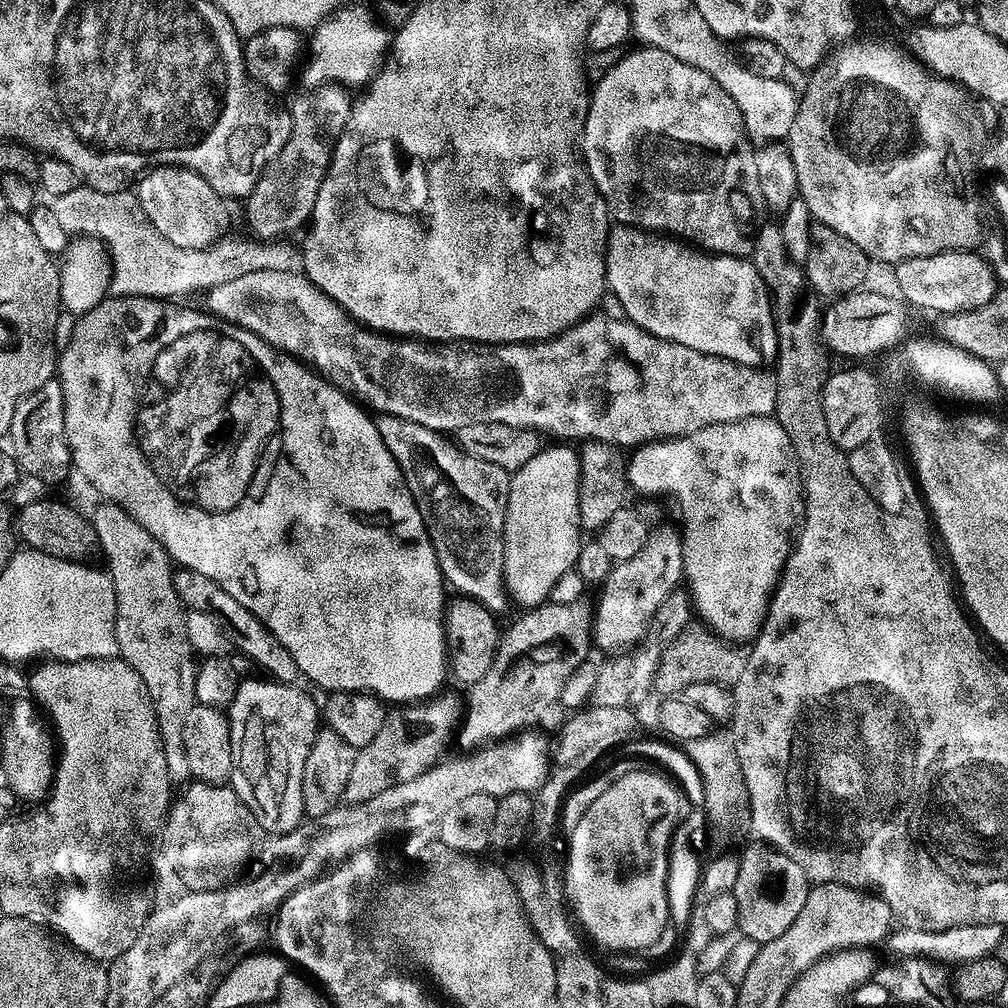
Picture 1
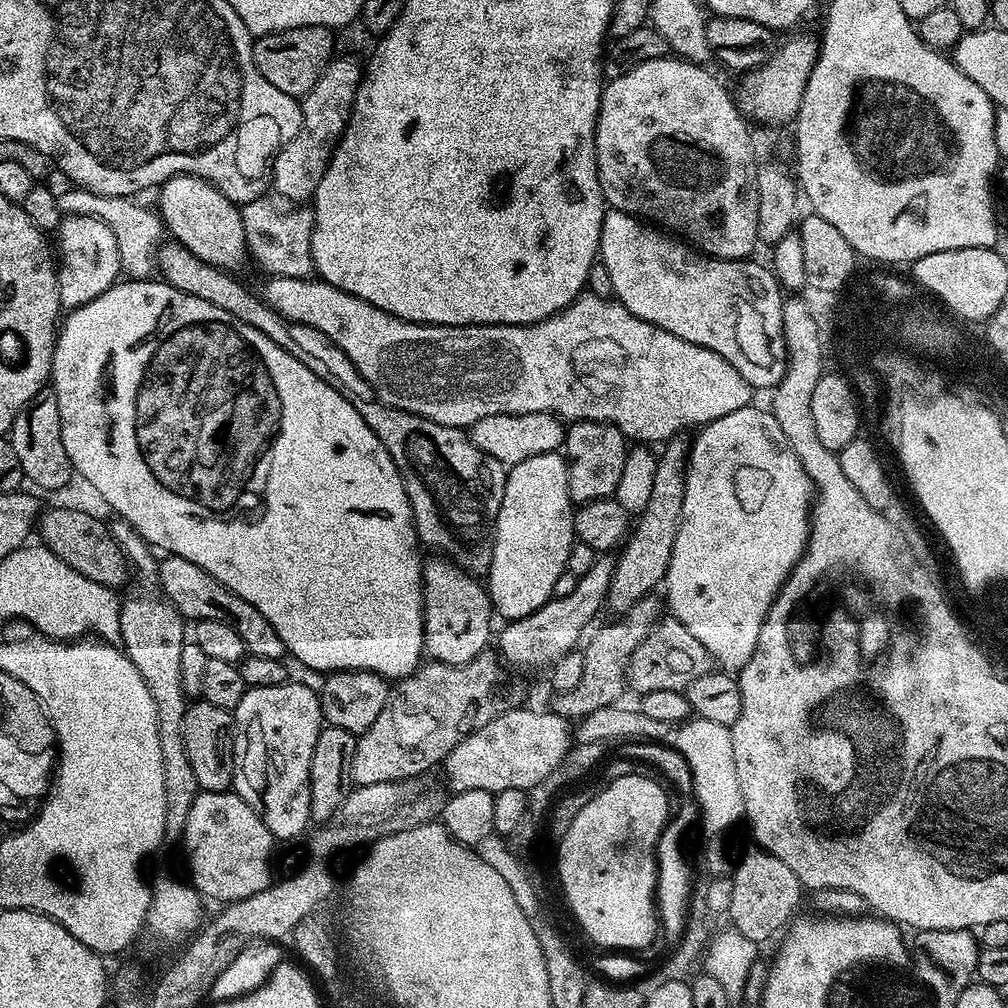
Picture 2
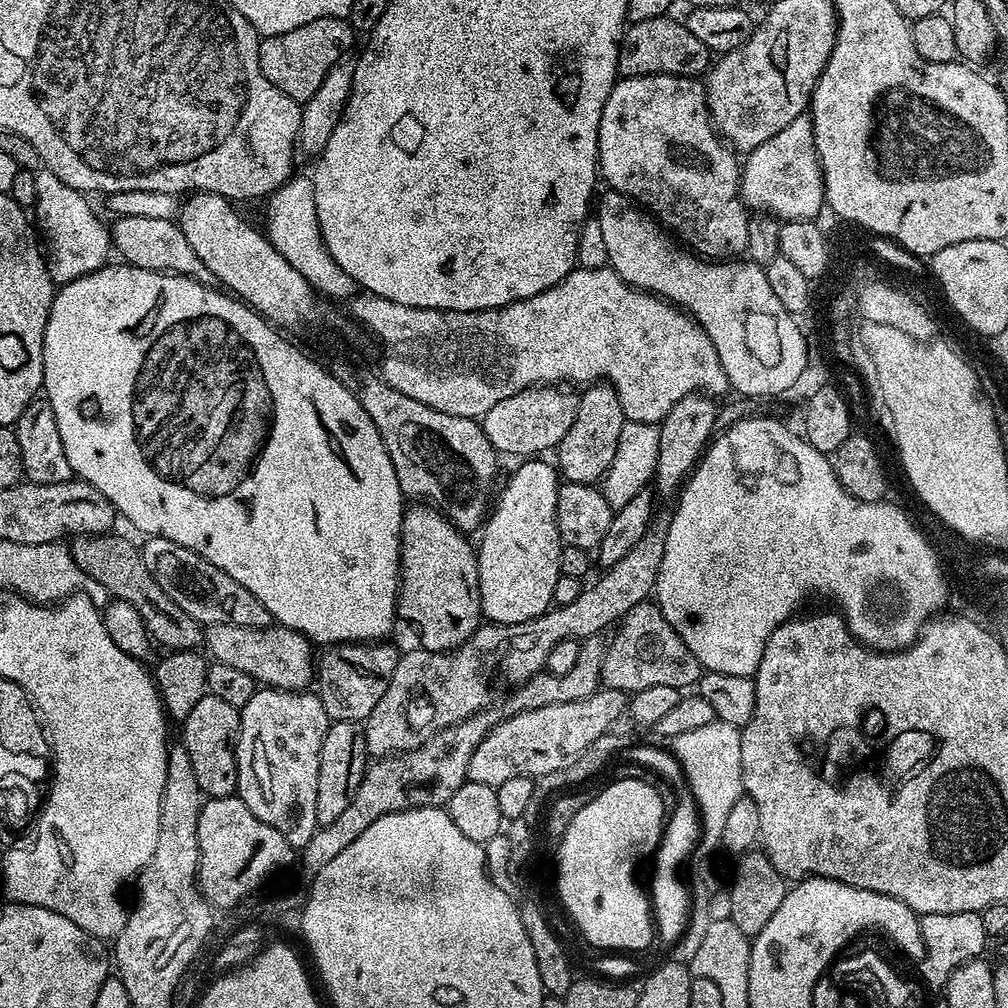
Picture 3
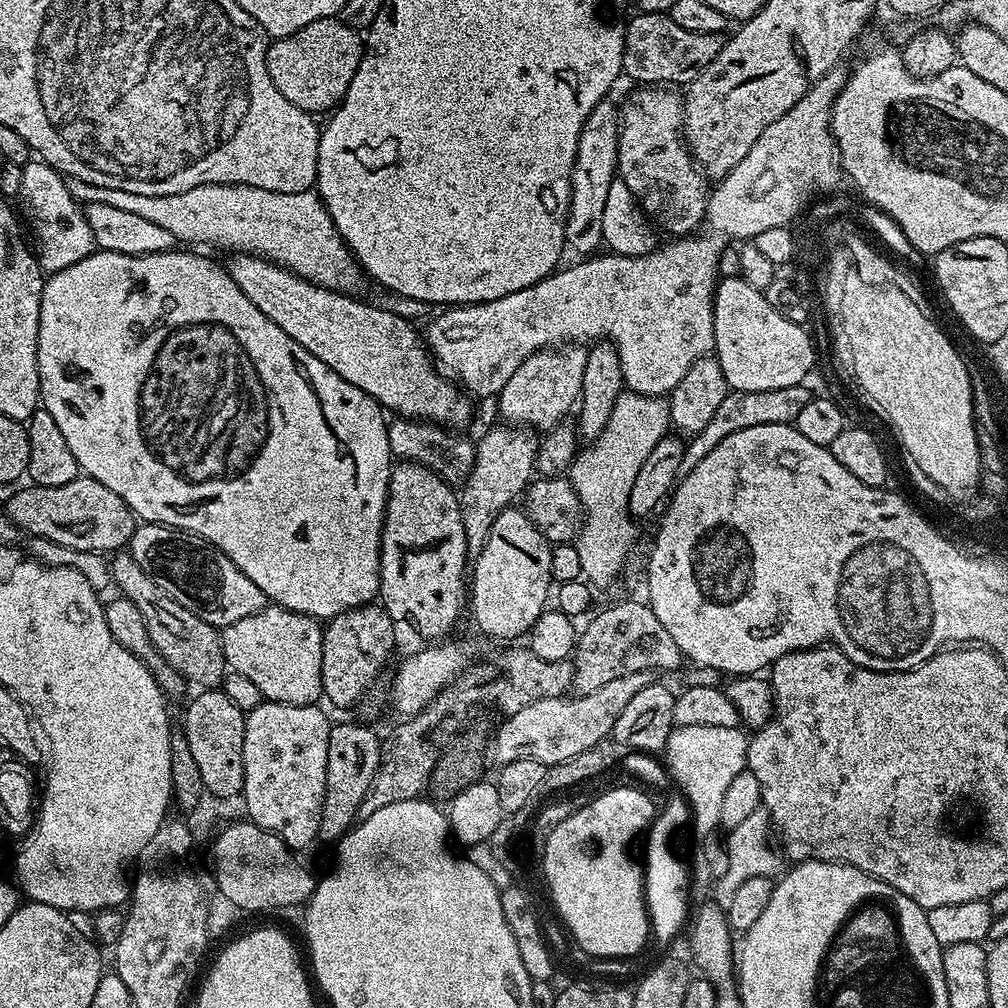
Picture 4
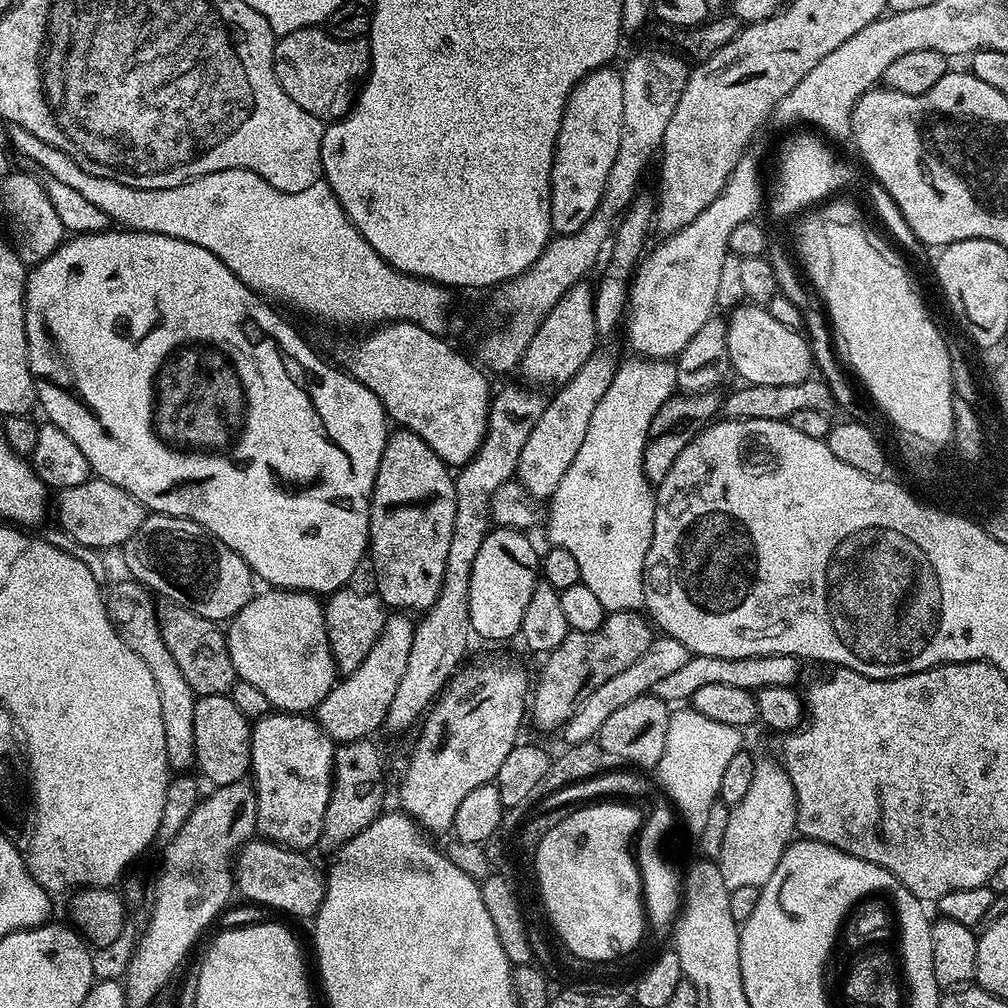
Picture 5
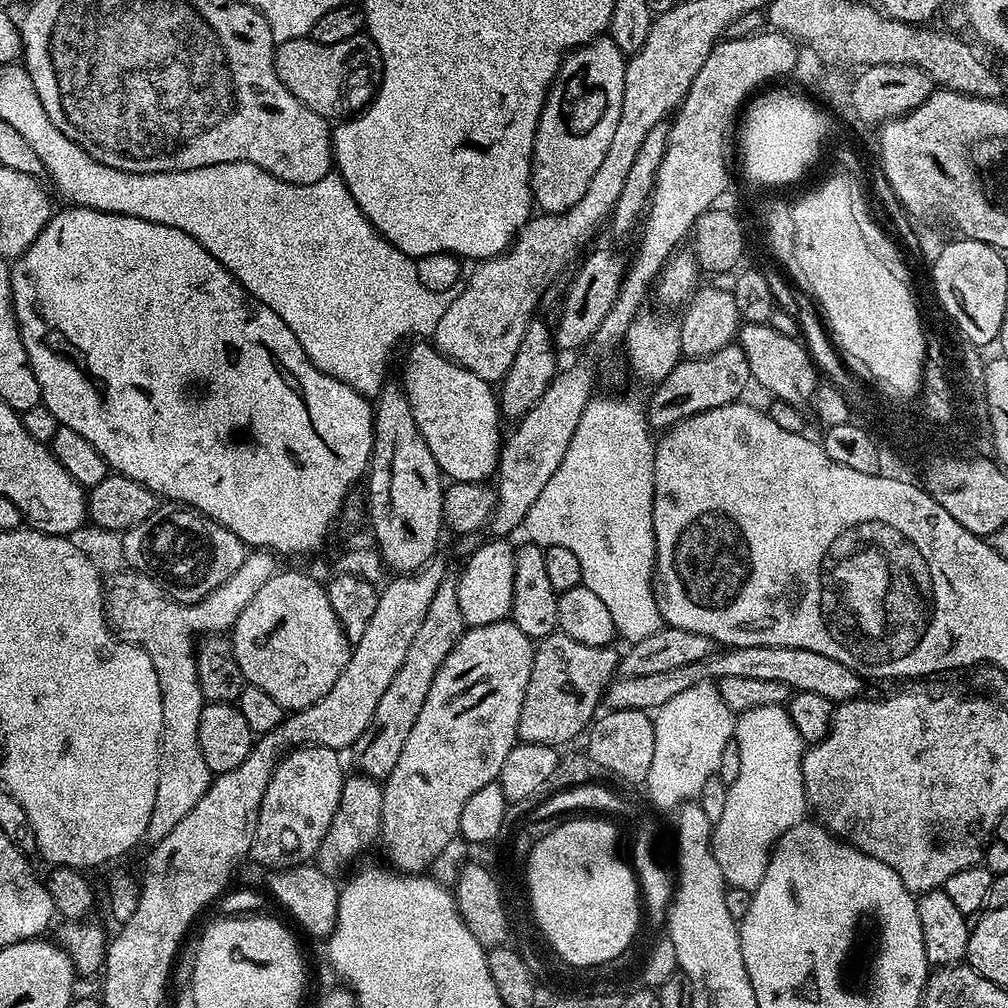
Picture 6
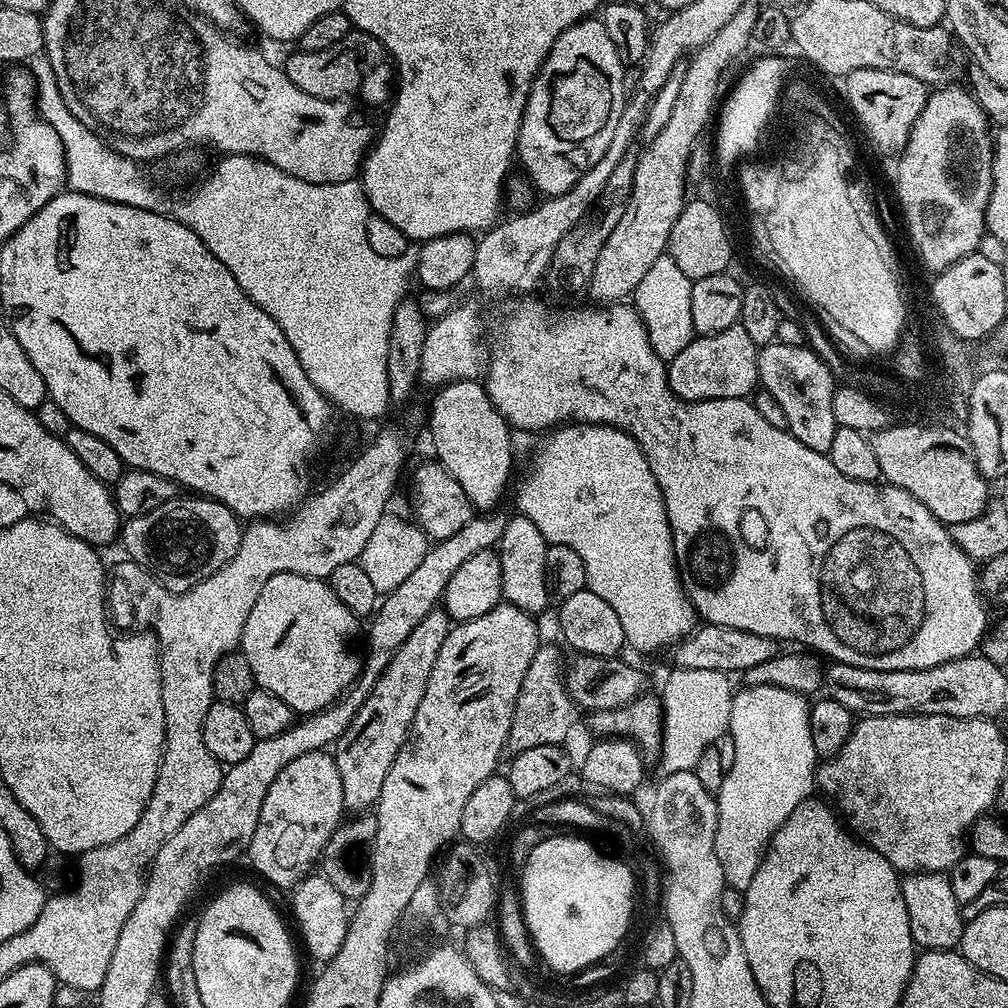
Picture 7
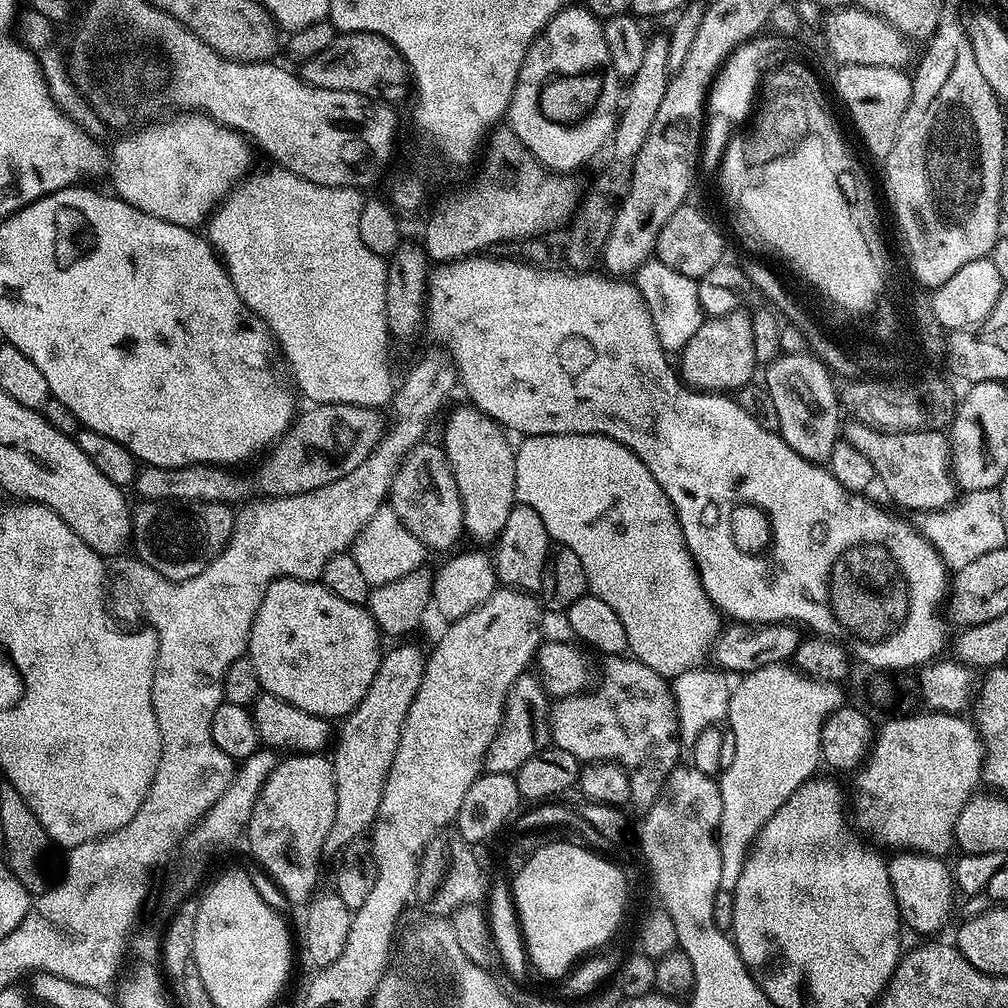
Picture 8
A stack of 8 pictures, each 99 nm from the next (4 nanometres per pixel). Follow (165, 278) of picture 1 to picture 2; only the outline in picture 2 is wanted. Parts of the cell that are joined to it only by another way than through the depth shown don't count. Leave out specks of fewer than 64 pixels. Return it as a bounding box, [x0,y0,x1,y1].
[59,190,314,280]

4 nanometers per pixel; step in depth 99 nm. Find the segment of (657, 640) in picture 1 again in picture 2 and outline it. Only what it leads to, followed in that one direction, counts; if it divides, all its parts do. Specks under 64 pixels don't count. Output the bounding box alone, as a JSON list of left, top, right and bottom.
[551,595,662,722]

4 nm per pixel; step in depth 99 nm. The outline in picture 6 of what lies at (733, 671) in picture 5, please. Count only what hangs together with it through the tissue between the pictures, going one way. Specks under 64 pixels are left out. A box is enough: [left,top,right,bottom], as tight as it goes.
[606,646,865,713]

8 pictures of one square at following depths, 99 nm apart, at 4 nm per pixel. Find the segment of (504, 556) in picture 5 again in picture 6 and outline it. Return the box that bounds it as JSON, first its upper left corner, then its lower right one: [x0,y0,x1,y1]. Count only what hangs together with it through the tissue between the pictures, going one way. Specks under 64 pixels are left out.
[455,538,516,628]

